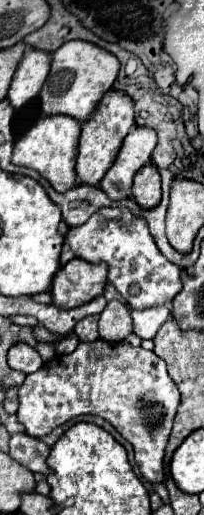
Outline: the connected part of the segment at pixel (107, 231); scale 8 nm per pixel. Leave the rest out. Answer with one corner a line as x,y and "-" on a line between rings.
101,207
89,217
87,223
69,227
65,243
71,251
89,263
107,263
107,281
125,297
131,309
147,309
155,305
167,305
181,289
181,269
167,261
155,245
147,221
133,215
127,207

